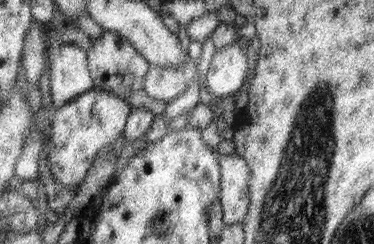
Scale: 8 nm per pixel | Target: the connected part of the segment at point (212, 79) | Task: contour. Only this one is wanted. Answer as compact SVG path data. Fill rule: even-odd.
M245 41L232 42L224 48L216 48L216 53L210 62L207 75L203 78L203 83L208 86L208 93L220 98L233 96L236 91L246 82L246 75L250 71L250 57Z

